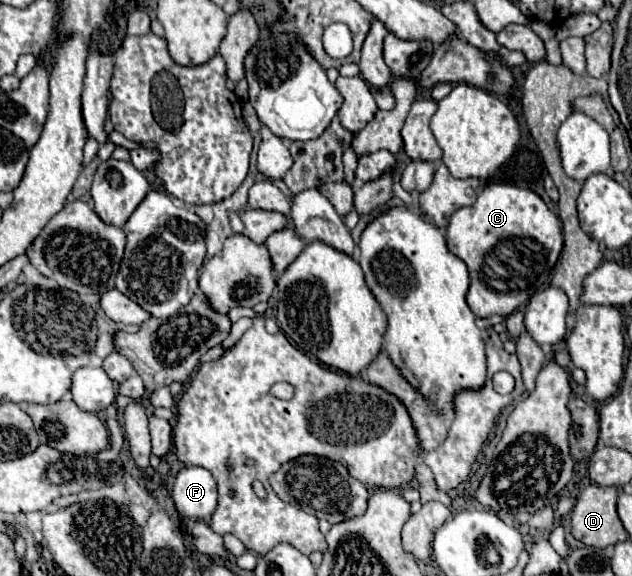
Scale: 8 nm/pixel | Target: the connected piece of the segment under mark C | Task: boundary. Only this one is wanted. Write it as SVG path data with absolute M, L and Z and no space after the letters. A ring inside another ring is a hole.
M490 183L478 195L474 205L462 207L452 213L446 231L446 243L448 249L468 265L472 279L468 291L468 305L472 313L476 317L510 315L550 281L550 273L562 251L562 229L558 217L534 191L520 189L516 185Z

